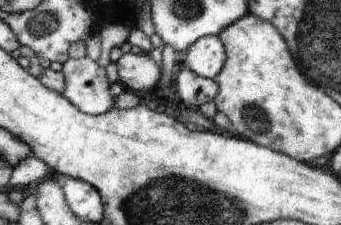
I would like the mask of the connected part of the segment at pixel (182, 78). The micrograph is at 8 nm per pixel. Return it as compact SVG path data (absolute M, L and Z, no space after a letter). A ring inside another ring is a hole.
M187 66L177 74L175 86L177 86L177 94L184 105L193 109L212 102L218 94L215 79L198 76L188 70Z

